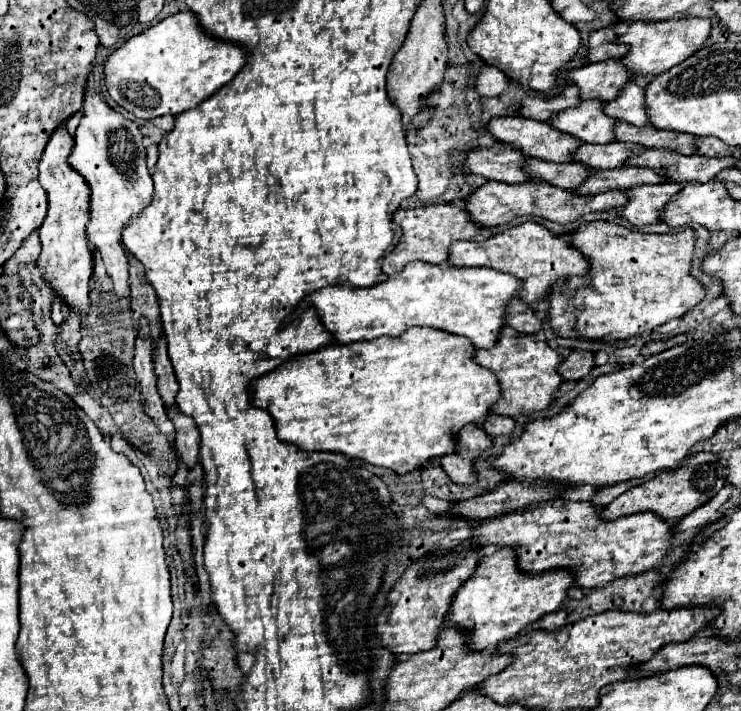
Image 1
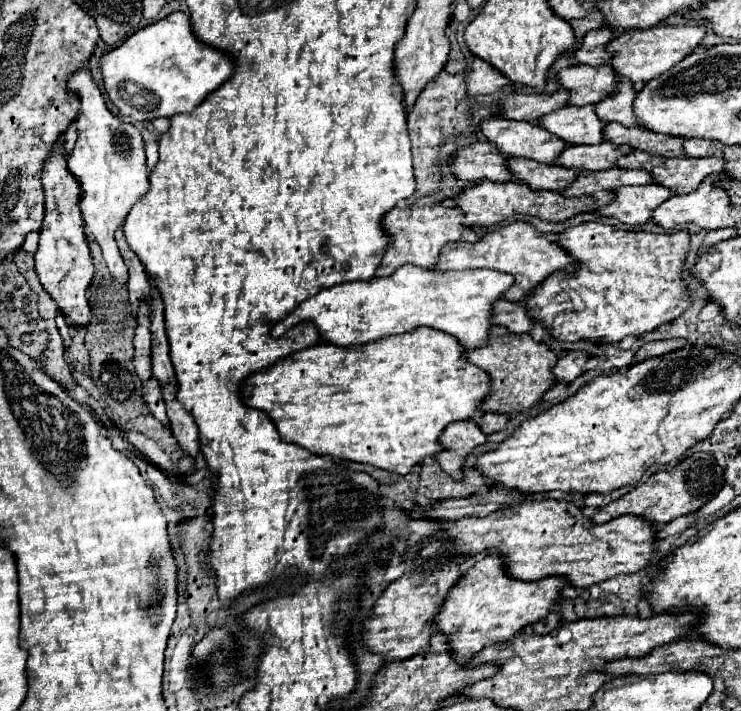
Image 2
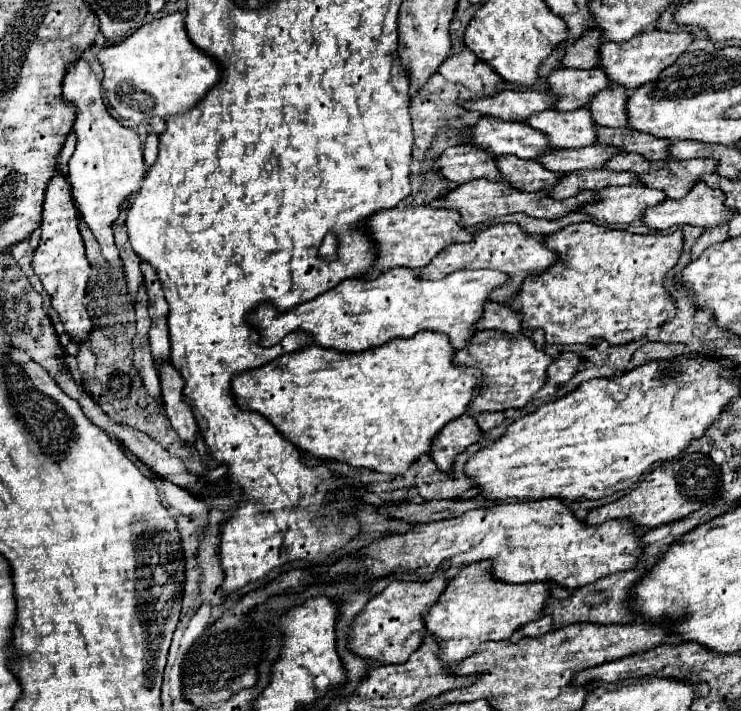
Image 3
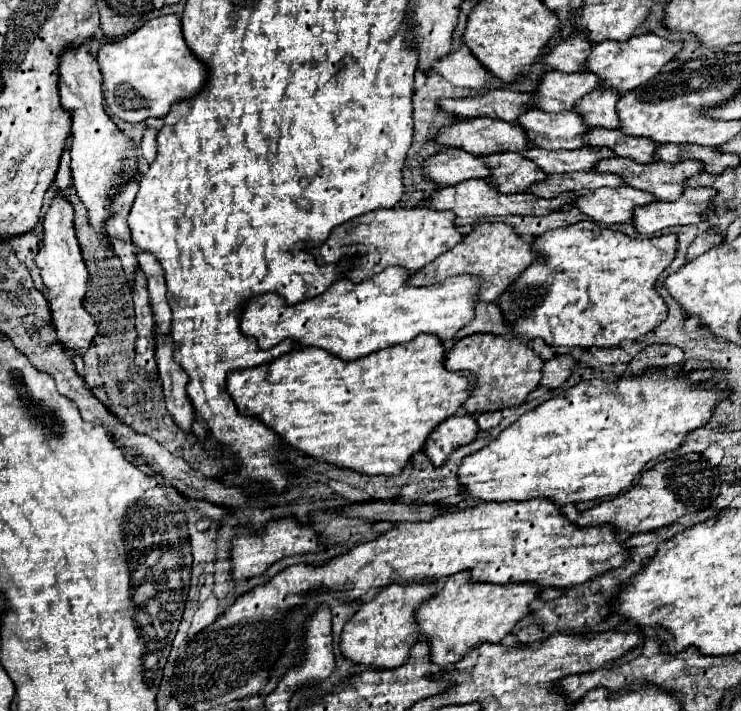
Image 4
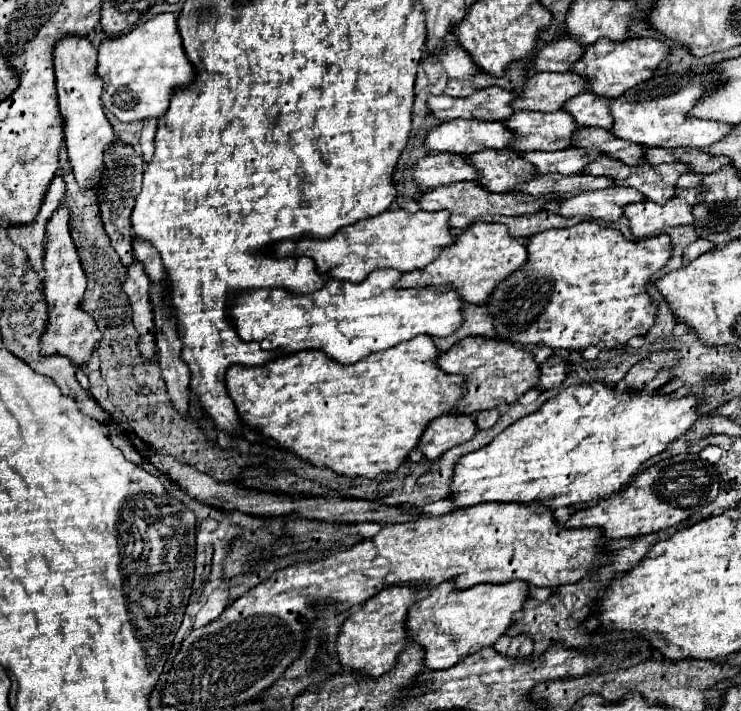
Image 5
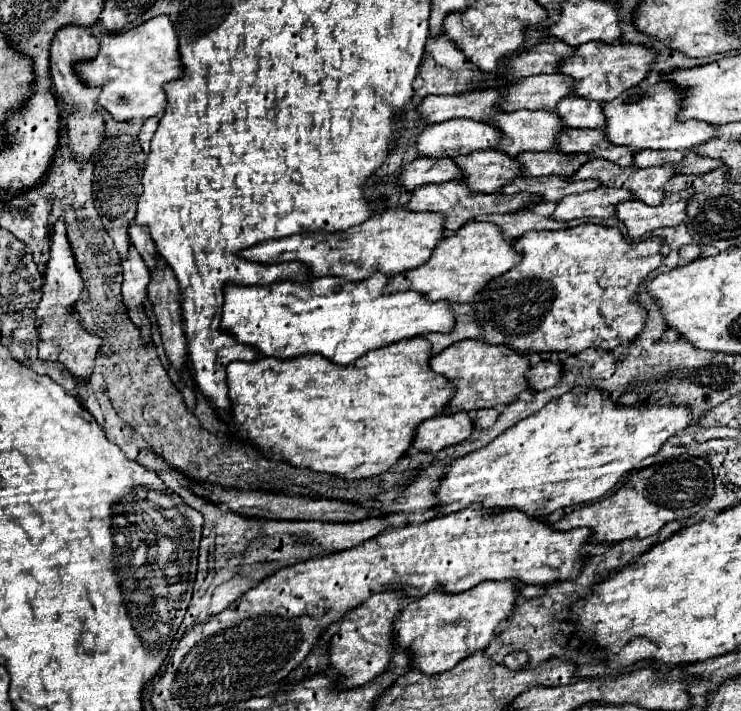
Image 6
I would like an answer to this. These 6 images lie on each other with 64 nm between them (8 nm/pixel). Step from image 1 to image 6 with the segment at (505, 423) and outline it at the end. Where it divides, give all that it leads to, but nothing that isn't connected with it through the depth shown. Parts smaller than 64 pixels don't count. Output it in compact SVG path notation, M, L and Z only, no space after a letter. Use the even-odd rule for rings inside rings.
M486 408L486 410L476 410L472 416L472 422L476 428L490 428L498 418L498 410Z

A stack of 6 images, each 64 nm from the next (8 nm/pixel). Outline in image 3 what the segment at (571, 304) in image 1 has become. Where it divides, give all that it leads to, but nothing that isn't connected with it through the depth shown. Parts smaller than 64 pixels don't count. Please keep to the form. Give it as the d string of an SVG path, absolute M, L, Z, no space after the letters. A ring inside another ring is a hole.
M580 222L564 226L554 234L548 234L544 238L544 244L558 256L554 266L564 266L566 272L558 272L560 278L538 276L536 280L524 280L516 296L508 300L506 306L510 306L514 312L522 312L522 328L544 330L548 344L628 344L632 340L642 338L646 330L662 326L668 318L676 314L674 302L664 290L664 276L680 258L680 230L674 230L670 234L630 234L594 222Z

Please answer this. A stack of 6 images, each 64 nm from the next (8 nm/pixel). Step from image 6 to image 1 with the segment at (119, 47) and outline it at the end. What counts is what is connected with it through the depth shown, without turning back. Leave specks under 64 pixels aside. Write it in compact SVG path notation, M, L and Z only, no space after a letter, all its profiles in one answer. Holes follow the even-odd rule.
M178 12L146 28L144 32L132 36L126 44L114 50L104 60L104 80L112 100L140 120L152 120L156 116L166 116L166 114L178 116L186 110L196 108L202 100L206 100L224 84L228 84L244 66L244 56L246 56L246 50L242 46L208 36L200 28L192 12Z

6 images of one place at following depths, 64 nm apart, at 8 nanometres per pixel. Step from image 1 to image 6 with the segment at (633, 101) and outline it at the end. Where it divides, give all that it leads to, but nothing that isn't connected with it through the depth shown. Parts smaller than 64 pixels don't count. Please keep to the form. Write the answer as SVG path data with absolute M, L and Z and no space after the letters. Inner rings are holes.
M566 96L554 110L560 116L562 126L566 128L604 128L604 114L600 112L600 102L584 100L578 96Z

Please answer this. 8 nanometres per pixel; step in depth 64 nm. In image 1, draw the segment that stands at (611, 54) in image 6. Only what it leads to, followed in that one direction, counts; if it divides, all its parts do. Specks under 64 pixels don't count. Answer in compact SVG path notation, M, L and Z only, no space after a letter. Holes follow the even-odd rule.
M678 18L668 22L634 22L620 36L618 44L630 46L626 56L622 58L626 70L632 76L658 76L668 72L672 66L680 64L688 56L692 56L700 46L706 44L710 36L708 18Z

